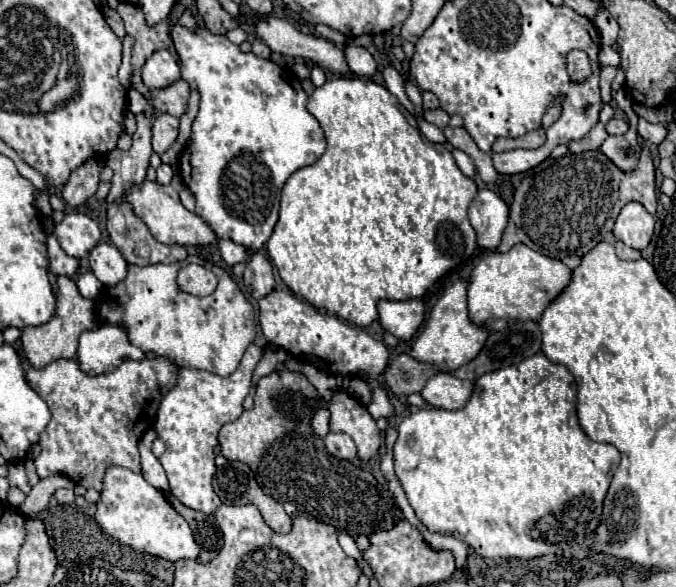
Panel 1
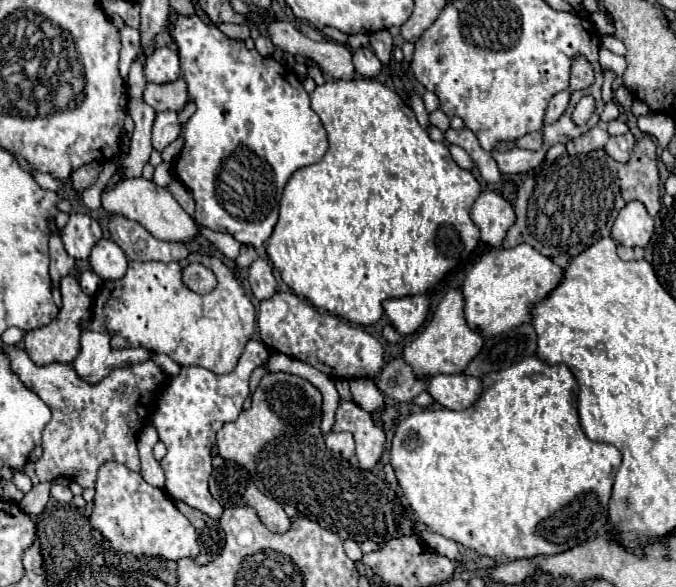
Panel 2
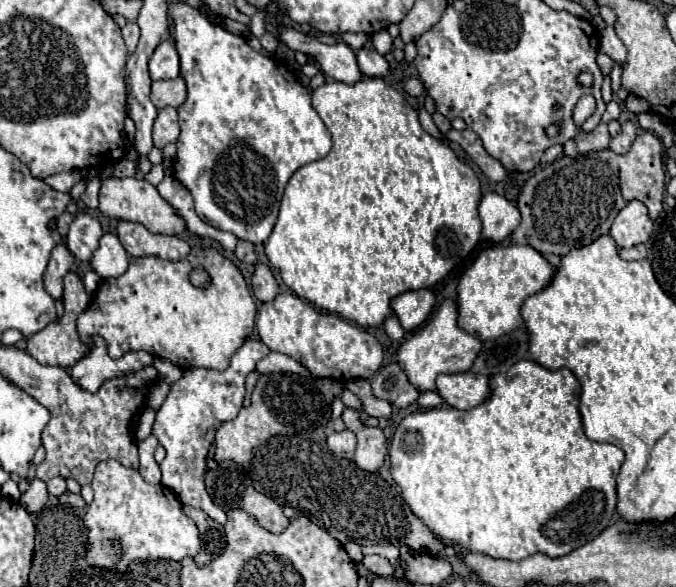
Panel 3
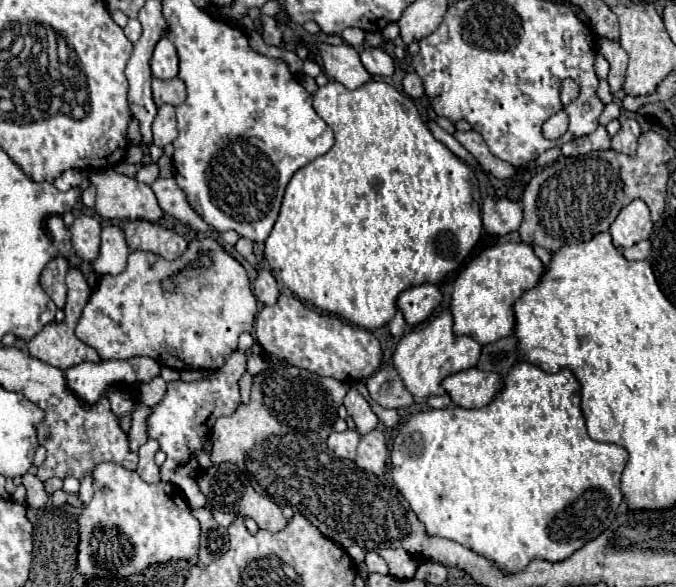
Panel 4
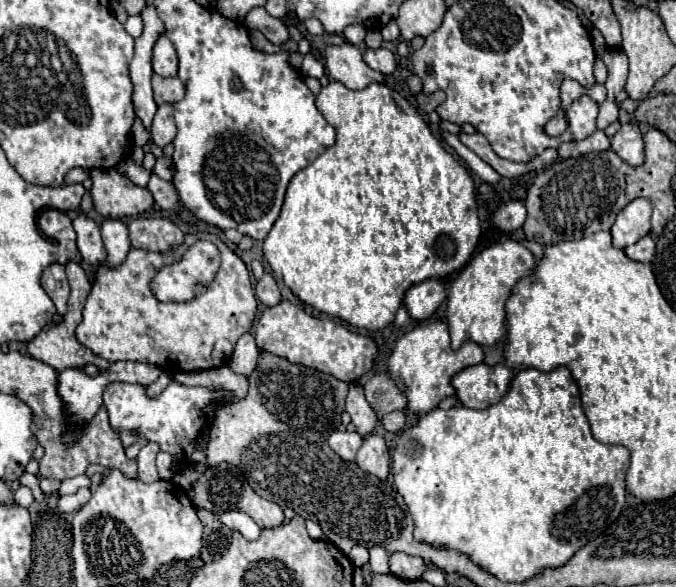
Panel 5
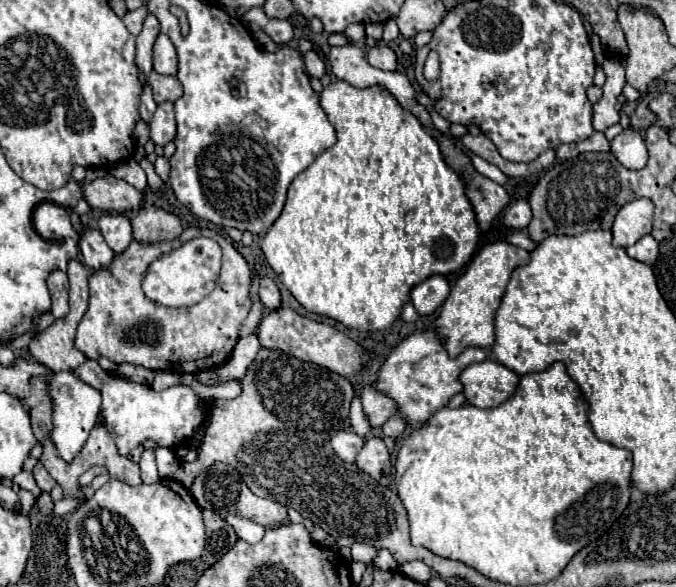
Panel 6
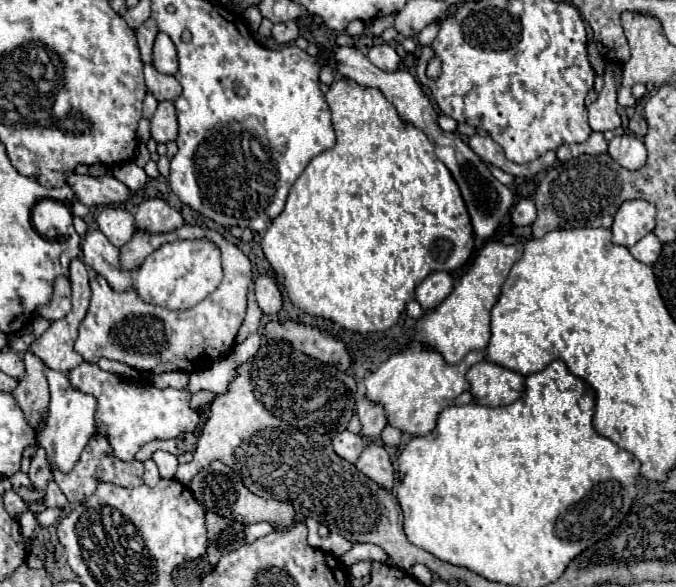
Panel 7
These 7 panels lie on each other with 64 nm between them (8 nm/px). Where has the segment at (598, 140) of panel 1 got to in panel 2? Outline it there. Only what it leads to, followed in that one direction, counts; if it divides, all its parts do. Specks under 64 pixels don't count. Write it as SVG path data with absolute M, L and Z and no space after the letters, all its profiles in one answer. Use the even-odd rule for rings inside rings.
M598 122L590 132L586 132L584 136L578 136L576 140L570 140L566 144L568 154L580 154L580 152L592 152L592 150L600 150L604 148L604 144L608 142L610 134L606 132L606 124Z

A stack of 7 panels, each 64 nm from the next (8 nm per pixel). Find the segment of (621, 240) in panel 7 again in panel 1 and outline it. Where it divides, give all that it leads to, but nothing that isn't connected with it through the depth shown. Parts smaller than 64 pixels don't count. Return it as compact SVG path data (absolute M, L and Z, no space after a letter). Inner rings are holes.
M628 202L616 218L614 230L616 240L622 240L626 246L644 250L654 234L654 216L638 202Z

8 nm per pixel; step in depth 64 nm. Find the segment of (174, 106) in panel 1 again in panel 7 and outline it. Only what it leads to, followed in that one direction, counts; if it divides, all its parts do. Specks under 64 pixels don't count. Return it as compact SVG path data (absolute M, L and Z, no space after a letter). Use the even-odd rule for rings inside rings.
M144 66L144 78L146 78L146 86L148 92L158 100L176 100L182 94L182 86L174 76L166 76L160 74L158 70L154 70L154 66Z

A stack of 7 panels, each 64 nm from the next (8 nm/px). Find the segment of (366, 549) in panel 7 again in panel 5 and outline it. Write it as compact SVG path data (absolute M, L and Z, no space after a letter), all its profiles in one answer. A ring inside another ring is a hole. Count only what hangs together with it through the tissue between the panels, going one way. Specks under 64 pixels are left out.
M354 546L354 548L350 550L348 558L350 558L356 566L362 566L362 564L368 562L368 550L366 550L364 546Z

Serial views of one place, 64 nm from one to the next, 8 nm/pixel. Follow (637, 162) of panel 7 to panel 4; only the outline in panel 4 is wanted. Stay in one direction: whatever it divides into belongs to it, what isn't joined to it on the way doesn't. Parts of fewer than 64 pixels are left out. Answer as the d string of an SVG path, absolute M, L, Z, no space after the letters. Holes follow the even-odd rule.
M624 120L616 136L612 136L612 150L632 154L636 152L636 142L640 136L640 126L636 120Z

